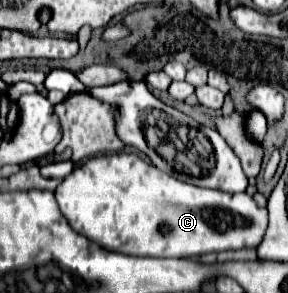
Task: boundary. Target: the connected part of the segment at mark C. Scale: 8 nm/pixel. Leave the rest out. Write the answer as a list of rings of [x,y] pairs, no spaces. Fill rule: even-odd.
[[[135,153],[91,157],[59,183],[55,197],[63,217],[77,233],[109,251],[137,257],[197,257],[213,251],[257,247],[267,227],[267,209],[257,207],[247,193],[229,195],[183,183]]]

